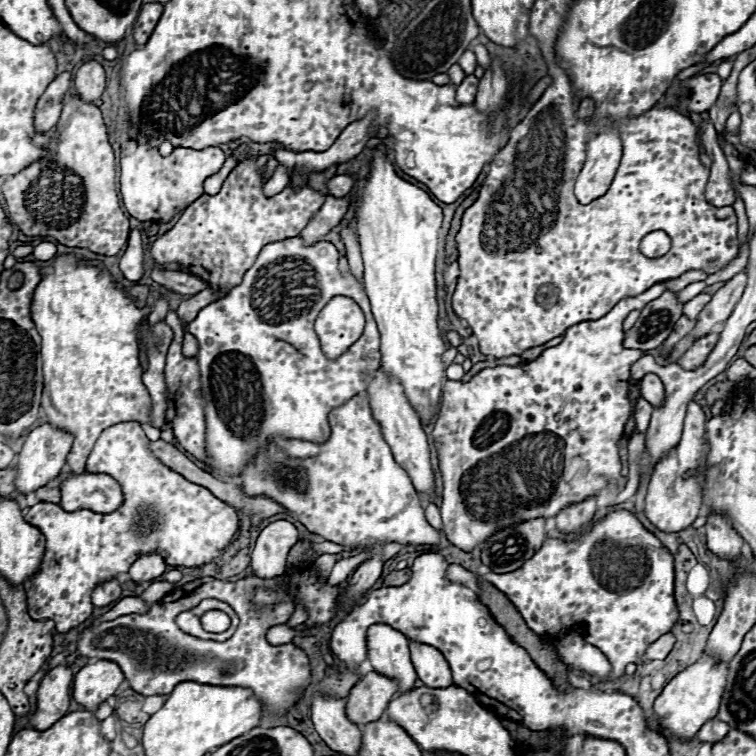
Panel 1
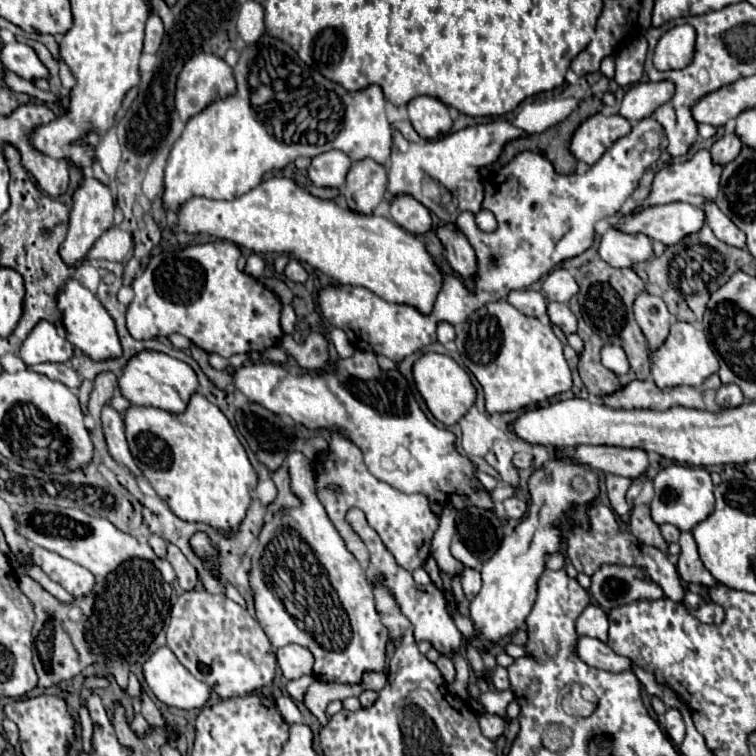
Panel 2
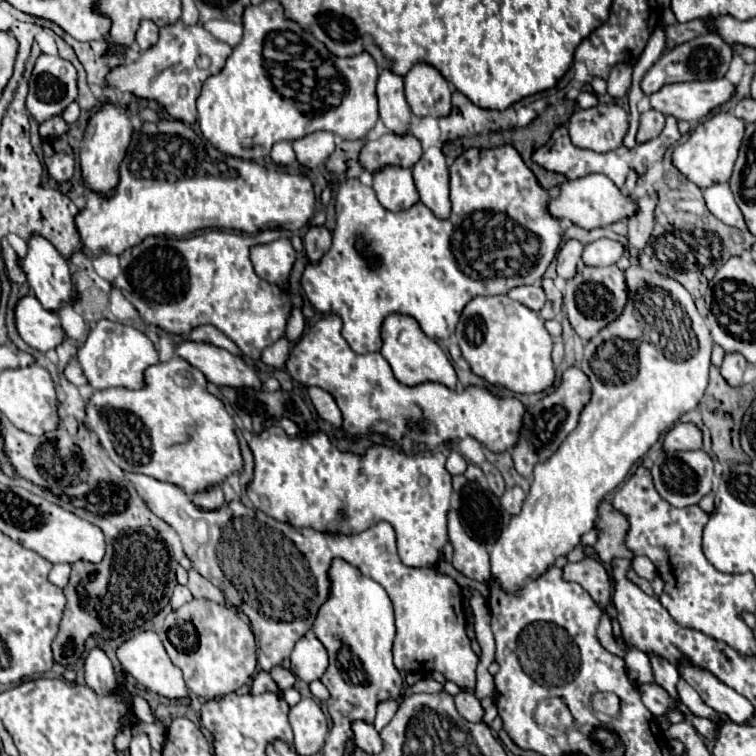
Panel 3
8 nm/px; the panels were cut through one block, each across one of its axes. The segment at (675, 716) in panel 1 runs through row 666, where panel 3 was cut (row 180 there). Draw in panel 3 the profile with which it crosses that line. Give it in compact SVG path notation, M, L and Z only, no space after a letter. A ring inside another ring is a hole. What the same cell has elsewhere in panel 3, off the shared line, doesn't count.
M718 112L712 118L706 118L706 122L700 122L696 130L690 132L690 138L684 144L674 148L672 164L686 180L694 182L698 188L708 188L716 182L728 182L744 136L744 126L744 122L732 118L732 112Z

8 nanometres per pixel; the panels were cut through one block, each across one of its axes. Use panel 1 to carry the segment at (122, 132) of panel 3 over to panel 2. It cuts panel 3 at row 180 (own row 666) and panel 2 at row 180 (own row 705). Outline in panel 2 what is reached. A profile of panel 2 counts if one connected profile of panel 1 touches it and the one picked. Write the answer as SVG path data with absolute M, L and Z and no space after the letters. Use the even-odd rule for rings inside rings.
M84 176L82 184L76 188L72 200L74 200L74 204L72 204L72 210L70 210L68 234L66 234L66 240L60 246L60 256L62 256L62 260L68 266L74 266L76 262L80 262L80 260L86 258L86 254L92 248L94 240L98 236L102 236L112 226L112 222L114 222L114 210L116 210L112 190L106 184L102 184L100 180L96 180L96 178L86 178Z

